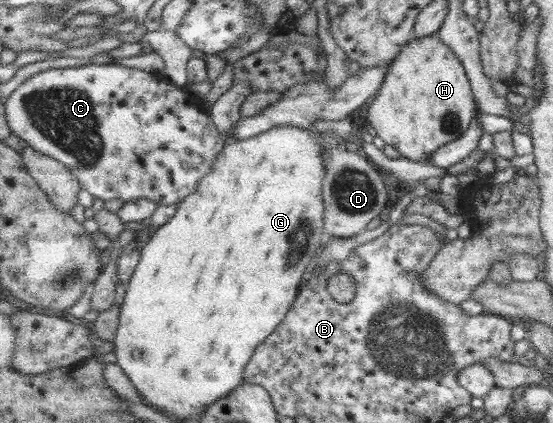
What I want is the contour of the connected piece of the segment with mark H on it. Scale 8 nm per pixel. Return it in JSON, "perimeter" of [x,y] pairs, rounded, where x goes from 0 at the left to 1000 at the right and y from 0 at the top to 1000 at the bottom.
{"perimeter":[[[772,83],[745,87],[722,113],[676,234],[662,253],[660,281],[678,319],[712,348],[723,371],[770,383],[790,348],[832,324],[863,272],[835,151],[803,99]]]}

